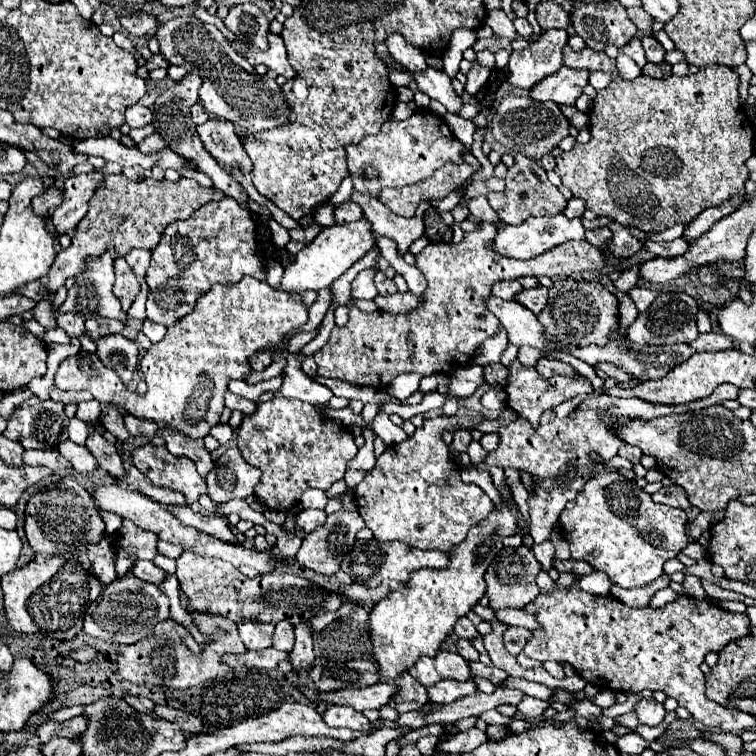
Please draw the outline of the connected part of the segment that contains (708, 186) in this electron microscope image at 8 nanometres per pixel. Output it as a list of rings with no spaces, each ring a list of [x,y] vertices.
[[[564,46],[562,50],[564,56],[564,65],[574,69],[584,69],[591,71],[610,72],[612,74],[612,82],[604,88],[598,90],[596,98],[592,100],[592,108],[588,112],[590,118],[590,142],[588,144],[576,144],[572,150],[562,152],[556,158],[556,168],[554,172],[562,178],[562,184],[566,188],[570,188],[574,198],[580,198],[586,202],[586,210],[592,210],[598,218],[610,218],[626,228],[638,228],[642,232],[662,232],[674,224],[684,224],[688,226],[702,210],[710,208],[710,206],[718,206],[722,202],[726,202],[732,196],[744,194],[744,182],[748,180],[748,168],[746,168],[746,160],[754,154],[754,126],[752,120],[746,116],[746,112],[740,106],[740,96],[738,96],[738,76],[732,68],[728,66],[720,66],[720,64],[708,64],[708,68],[700,68],[696,74],[688,74],[684,78],[680,76],[668,76],[668,78],[650,78],[650,76],[638,76],[634,80],[622,80],[618,78],[618,68],[616,68],[616,61],[610,59],[605,52],[594,52],[590,48],[584,48],[582,52],[574,52],[570,46]]]

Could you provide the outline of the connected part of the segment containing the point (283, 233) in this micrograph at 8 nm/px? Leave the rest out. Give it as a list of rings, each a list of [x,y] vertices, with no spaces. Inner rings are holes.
[[[268,218],[268,224],[270,224],[270,230],[272,230],[271,238],[274,240],[274,246],[276,246],[276,248],[285,248],[288,240],[290,240],[288,230],[282,228],[274,218]]]

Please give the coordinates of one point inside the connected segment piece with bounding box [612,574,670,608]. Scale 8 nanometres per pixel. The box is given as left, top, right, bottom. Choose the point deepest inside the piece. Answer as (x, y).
(636, 597)

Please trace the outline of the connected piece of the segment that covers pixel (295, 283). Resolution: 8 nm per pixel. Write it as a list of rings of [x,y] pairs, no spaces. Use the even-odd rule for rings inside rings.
[[[358,220],[356,224],[344,224],[344,226],[330,226],[324,228],[302,252],[296,254],[296,260],[286,266],[284,276],[276,290],[282,292],[304,292],[304,290],[322,290],[328,288],[334,280],[338,280],[354,262],[358,262],[368,250],[372,250],[374,244],[374,232],[368,228],[368,220]]]

